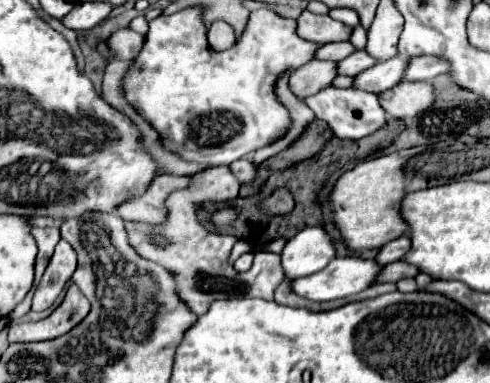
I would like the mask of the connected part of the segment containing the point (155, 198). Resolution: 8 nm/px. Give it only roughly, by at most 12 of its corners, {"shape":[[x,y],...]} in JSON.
{"shape":[[154,177],[140,197],[116,207],[124,221],[160,223],[164,197],[186,177]]}

